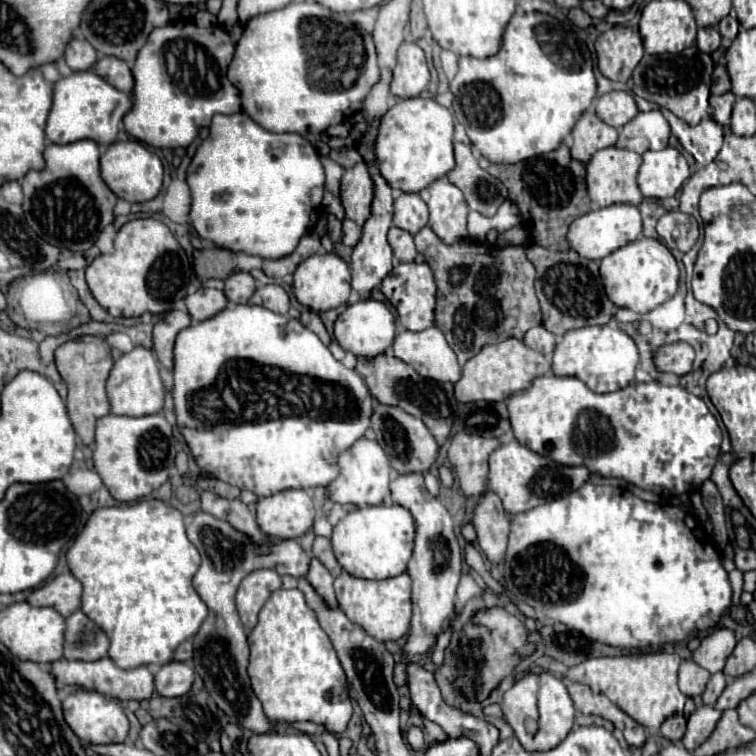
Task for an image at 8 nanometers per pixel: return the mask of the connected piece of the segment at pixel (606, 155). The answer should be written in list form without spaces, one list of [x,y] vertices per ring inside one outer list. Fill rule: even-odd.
[[[617,146],[603,148],[595,152],[591,162],[587,164],[587,190],[593,206],[605,208],[611,204],[633,204],[639,206],[643,202],[643,194],[637,186],[637,172],[643,158],[633,150],[621,150]]]

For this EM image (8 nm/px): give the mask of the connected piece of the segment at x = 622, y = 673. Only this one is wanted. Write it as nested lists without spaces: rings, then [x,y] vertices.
[[[643,654],[643,656],[617,656],[617,658],[591,658],[585,660],[583,664],[577,664],[573,668],[569,668],[563,678],[571,680],[571,682],[579,682],[589,686],[593,692],[605,694],[613,704],[619,704],[619,708],[623,708],[623,712],[627,712],[635,722],[643,724],[651,736],[659,736],[659,728],[661,724],[673,716],[673,714],[681,714],[683,712],[683,704],[685,704],[685,694],[679,690],[677,686],[677,670],[679,670],[681,658],[679,654]]]

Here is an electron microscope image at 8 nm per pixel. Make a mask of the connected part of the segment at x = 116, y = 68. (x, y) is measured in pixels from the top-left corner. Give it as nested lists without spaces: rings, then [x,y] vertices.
[[[103,56],[95,68],[93,68],[99,76],[103,76],[103,80],[107,80],[111,86],[119,88],[121,92],[131,92],[133,90],[133,74],[131,68],[115,58],[115,56]]]

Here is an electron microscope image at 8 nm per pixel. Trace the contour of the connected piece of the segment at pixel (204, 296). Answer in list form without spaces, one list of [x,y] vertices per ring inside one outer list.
[[[201,288],[199,292],[191,294],[185,298],[187,310],[191,314],[193,320],[207,320],[213,318],[215,314],[219,314],[221,310],[227,308],[229,300],[223,294],[223,290],[211,290],[211,288]]]

